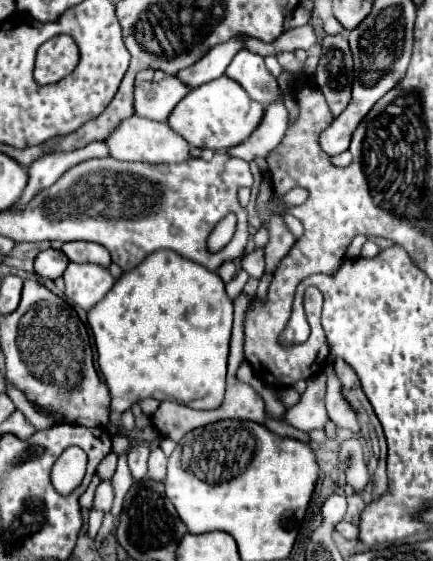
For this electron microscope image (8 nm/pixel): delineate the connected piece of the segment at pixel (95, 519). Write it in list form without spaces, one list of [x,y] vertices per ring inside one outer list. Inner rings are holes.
[[[96,510],[90,512],[90,520],[88,520],[88,524],[86,524],[86,534],[88,534],[90,538],[96,536],[98,528],[100,528],[100,524],[102,524],[102,518],[104,518],[102,512],[96,512]]]

